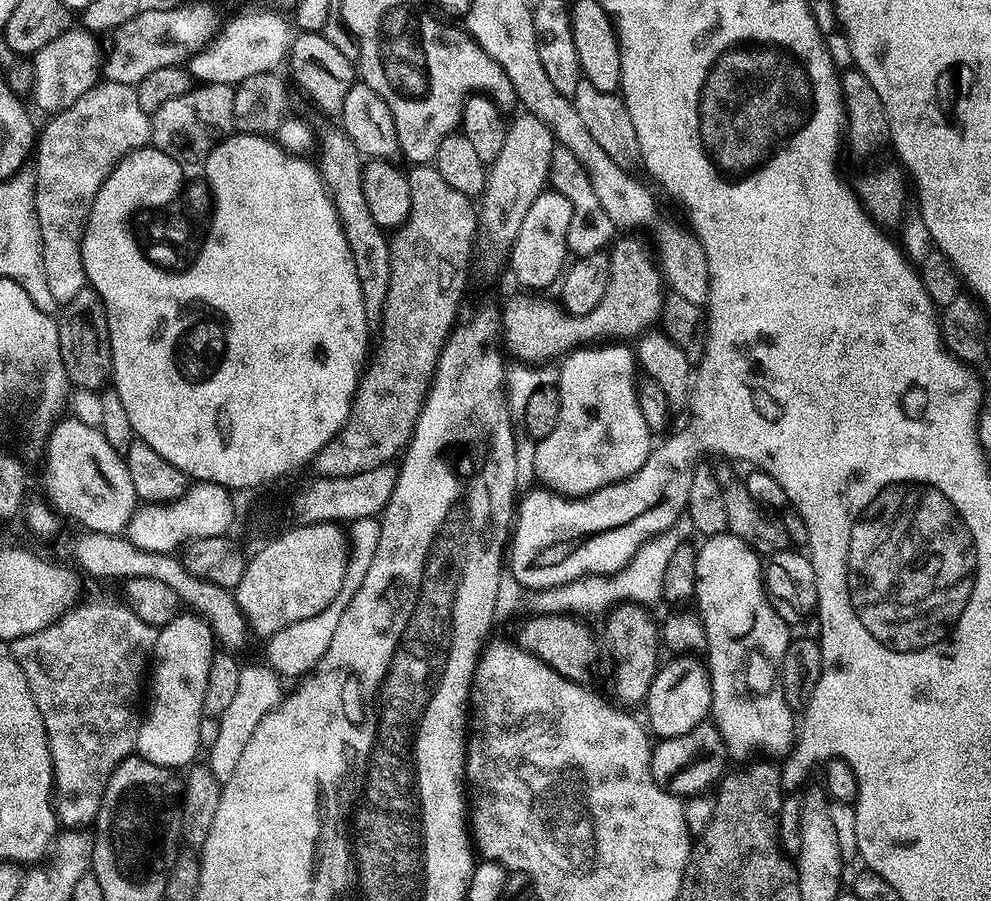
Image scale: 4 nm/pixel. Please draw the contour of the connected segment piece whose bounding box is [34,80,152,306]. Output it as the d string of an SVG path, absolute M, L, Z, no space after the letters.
M104 80L96 82L90 90L86 90L86 94L82 94L82 98L78 98L78 102L74 102L66 110L55 113L51 117L52 120L45 128L41 127L38 132L38 139L34 145L34 164L36 160L36 168L34 167L34 175L36 178L36 217L38 218L38 226L40 227L40 241L42 242L42 266L46 274L46 283L50 286L50 294L54 294L57 305L63 306L70 302L70 298L74 298L78 294L78 290L82 290L88 284L86 278L86 270L82 266L82 238L84 237L84 228L88 224L88 215L94 206L94 198L98 194L98 190L102 186L102 182L106 182L106 178L114 170L114 166L122 157L130 155L134 150L145 147L152 138L152 121L150 116L143 112L138 106L136 89L130 84L119 84L113 80Z

